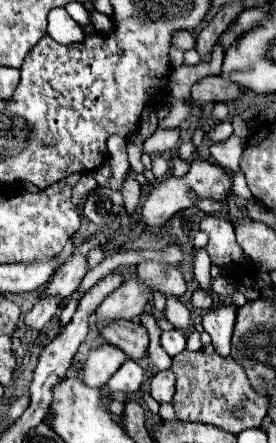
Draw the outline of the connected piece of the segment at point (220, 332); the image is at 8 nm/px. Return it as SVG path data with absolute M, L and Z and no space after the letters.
M219 306L207 310L203 316L203 328L213 340L213 348L219 356L231 356L231 336L235 326L235 308Z

